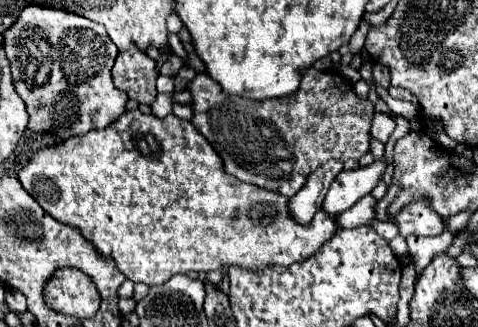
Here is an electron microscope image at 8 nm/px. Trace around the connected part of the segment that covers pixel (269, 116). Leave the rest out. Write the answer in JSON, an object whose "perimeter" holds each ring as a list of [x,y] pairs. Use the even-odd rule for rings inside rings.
{"perimeter":[[[308,67],[308,69],[302,69],[300,75],[302,75],[302,81],[296,93],[282,99],[264,99],[264,101],[252,101],[252,99],[228,95],[210,75],[204,75],[204,73],[198,73],[194,81],[188,85],[194,97],[192,123],[222,157],[224,169],[230,175],[238,177],[240,181],[260,185],[268,191],[276,191],[286,197],[296,195],[306,183],[306,177],[328,159],[338,159],[338,161],[360,159],[368,151],[370,123],[374,115],[372,103],[360,101],[354,95],[350,81],[342,77],[338,71],[318,71],[314,67]]]}

